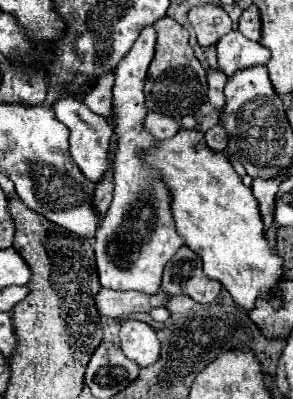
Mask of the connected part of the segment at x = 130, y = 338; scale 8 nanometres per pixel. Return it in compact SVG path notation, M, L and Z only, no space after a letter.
M136 319L122 321L120 347L124 355L136 361L140 367L152 365L160 355L160 341L156 337L156 331L148 323Z

